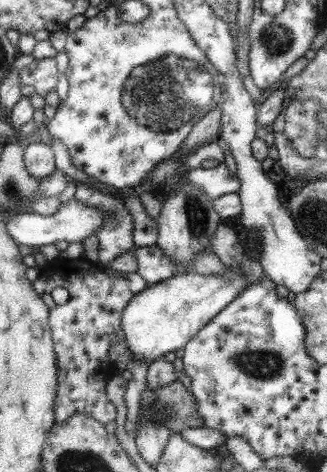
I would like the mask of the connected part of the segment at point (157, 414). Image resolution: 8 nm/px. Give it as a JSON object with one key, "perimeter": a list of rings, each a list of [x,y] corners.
{"perimeter":[[[174,381],[166,387],[154,389],[154,395],[156,395],[154,405],[150,407],[150,403],[148,403],[144,409],[140,409],[140,413],[136,417],[136,427],[132,431],[134,439],[142,425],[140,423],[142,417],[148,417],[154,429],[166,427],[172,435],[180,433],[184,427],[202,429],[202,419],[194,411],[196,397],[186,387],[182,387],[182,383]]]}

